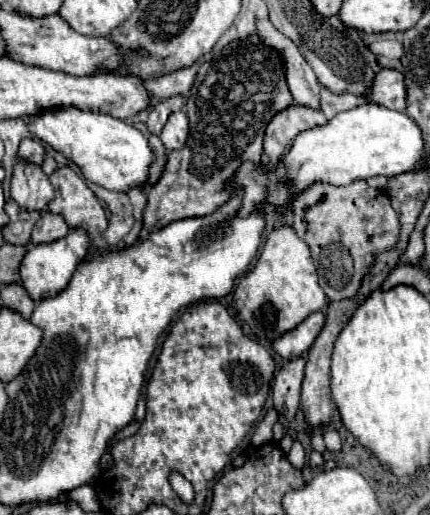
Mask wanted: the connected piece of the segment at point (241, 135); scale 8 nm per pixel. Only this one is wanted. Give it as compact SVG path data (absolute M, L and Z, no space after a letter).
M257 34L249 36L247 40L231 42L223 52L225 54L215 56L211 62L205 62L199 68L191 96L187 100L187 116L191 128L189 140L181 150L169 152L161 180L147 192L147 208L143 214L145 232L155 232L175 220L207 216L215 212L221 204L225 204L231 196L231 190L225 188L225 182L235 174L241 162L245 160L253 160L257 164L261 162L261 150L263 150L261 144L267 124L279 110L293 104L291 92L285 82L285 68L279 52L261 44Z

